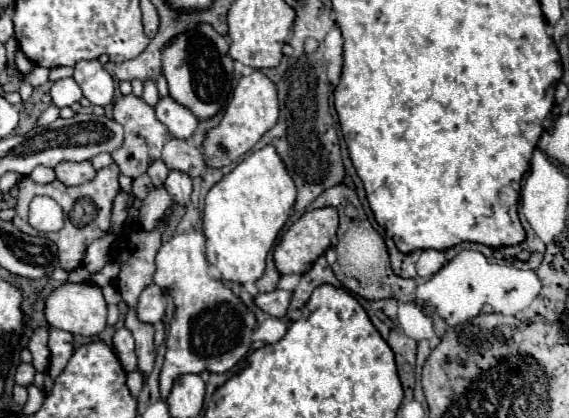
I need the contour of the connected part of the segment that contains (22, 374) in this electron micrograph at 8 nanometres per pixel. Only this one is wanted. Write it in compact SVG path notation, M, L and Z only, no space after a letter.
M20 363L18 365L18 369L16 369L16 383L18 385L30 385L32 383L32 379L34 379L34 367L30 365L30 363Z

